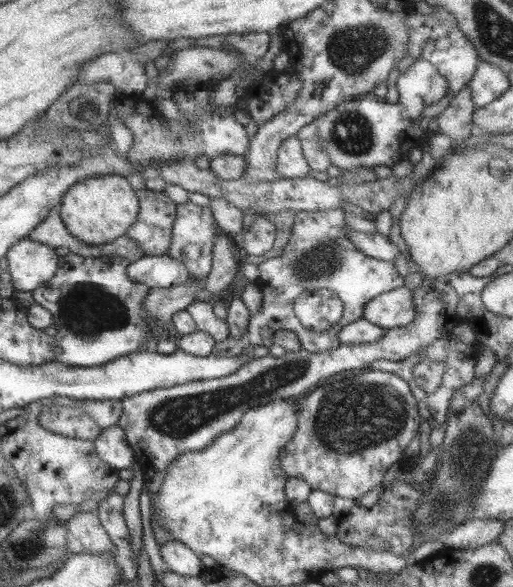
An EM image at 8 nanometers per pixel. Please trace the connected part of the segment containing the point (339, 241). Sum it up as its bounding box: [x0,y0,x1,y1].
[215,209,405,356]

